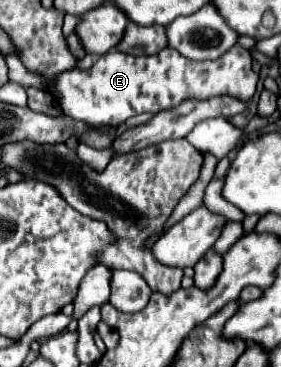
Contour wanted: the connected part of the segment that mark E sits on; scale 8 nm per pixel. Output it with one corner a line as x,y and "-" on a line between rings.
234,45
224,57
216,61
190,61
176,49
162,49
156,55
126,55
126,53
108,53
98,57
88,71
66,71
58,75
56,85
52,87
54,97
60,99
62,111
82,121
90,127
110,125
118,127
132,115
140,113
158,113
180,105
184,99
210,99
214,95
232,95
242,101
250,101
256,85
258,73
252,71
252,57
248,49

